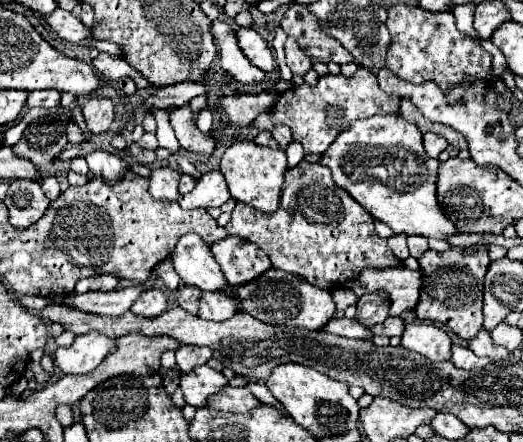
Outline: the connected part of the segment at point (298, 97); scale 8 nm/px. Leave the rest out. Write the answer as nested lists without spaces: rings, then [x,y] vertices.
[[[359,68],[351,78],[345,78],[343,74],[327,74],[321,76],[315,86],[303,82],[301,86],[293,86],[281,92],[277,96],[277,102],[251,122],[251,128],[271,130],[279,124],[285,124],[291,128],[293,138],[301,142],[305,154],[323,154],[329,148],[329,144],[337,138],[337,134],[349,128],[351,122],[365,120],[371,116],[399,114],[399,104],[399,96],[389,96],[381,92],[377,78],[369,70]]]

